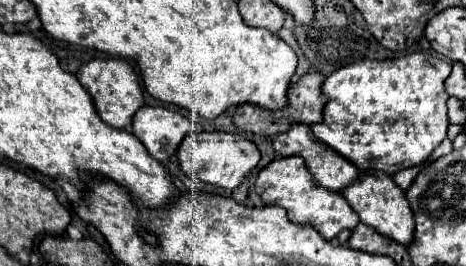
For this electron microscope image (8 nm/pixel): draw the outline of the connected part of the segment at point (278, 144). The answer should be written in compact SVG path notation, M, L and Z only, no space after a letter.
M297 123L297 127L291 127L289 131L285 131L285 135L277 135L277 139L273 139L273 147L275 147L275 153L281 157L289 157L289 155L303 157L313 179L331 191L341 191L343 187L353 183L359 175L359 171L357 171L357 167L353 167L353 163L349 163L343 155L337 155L337 151L333 151L331 147L325 147L325 143L321 147L321 143L313 135L313 131L311 129L307 131L307 127L301 123Z

